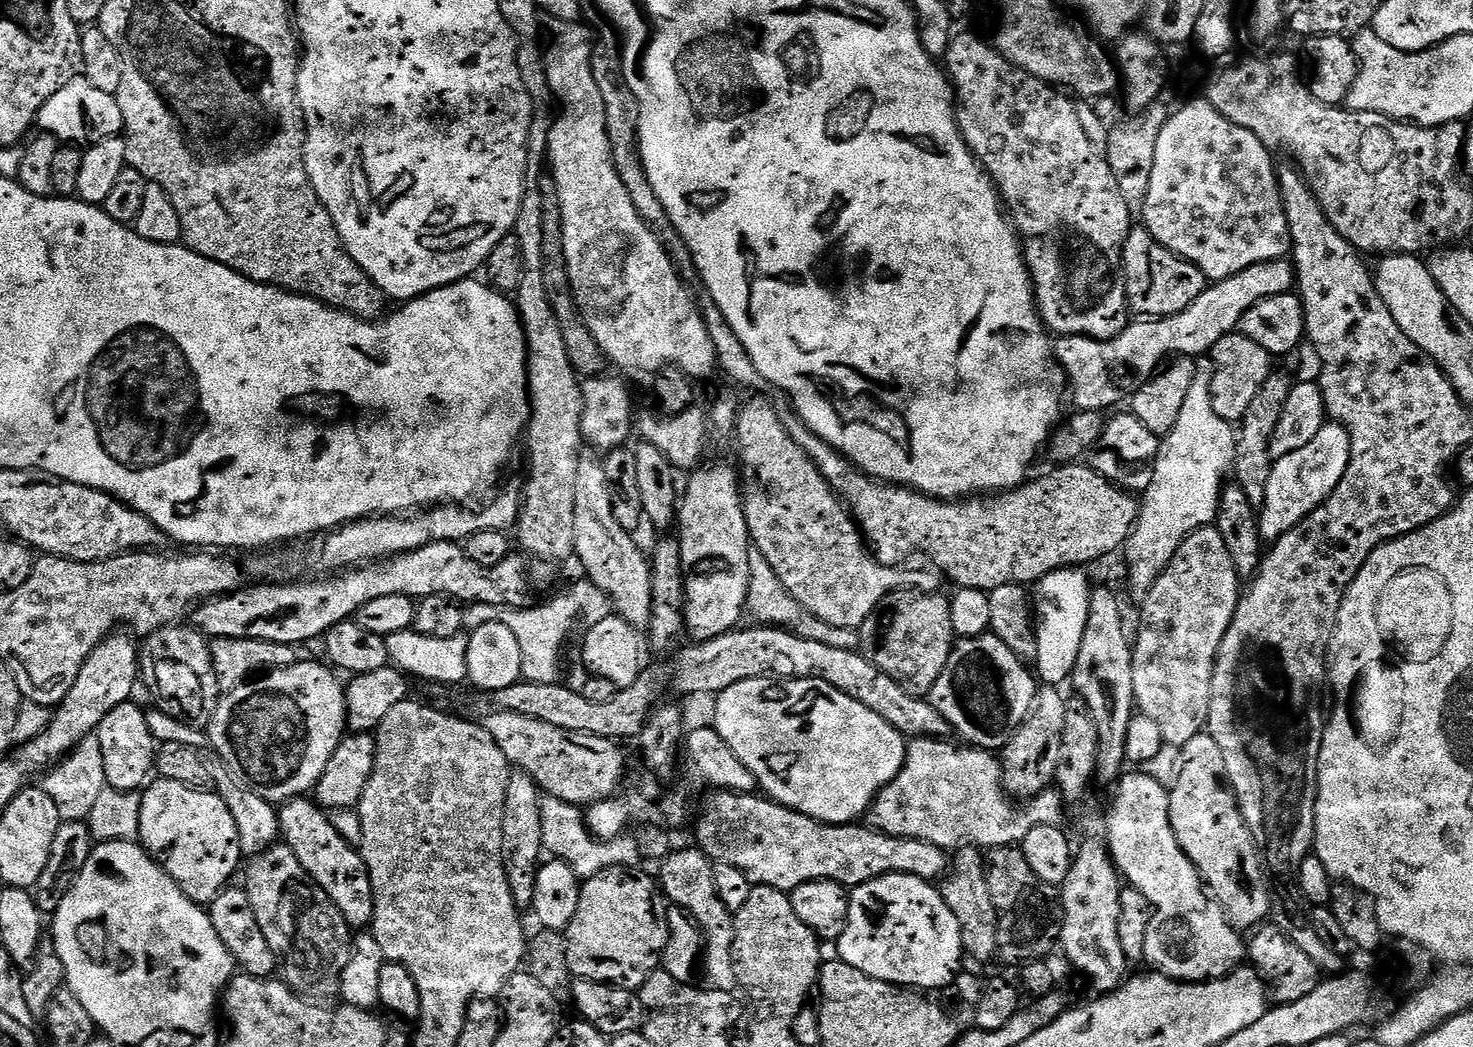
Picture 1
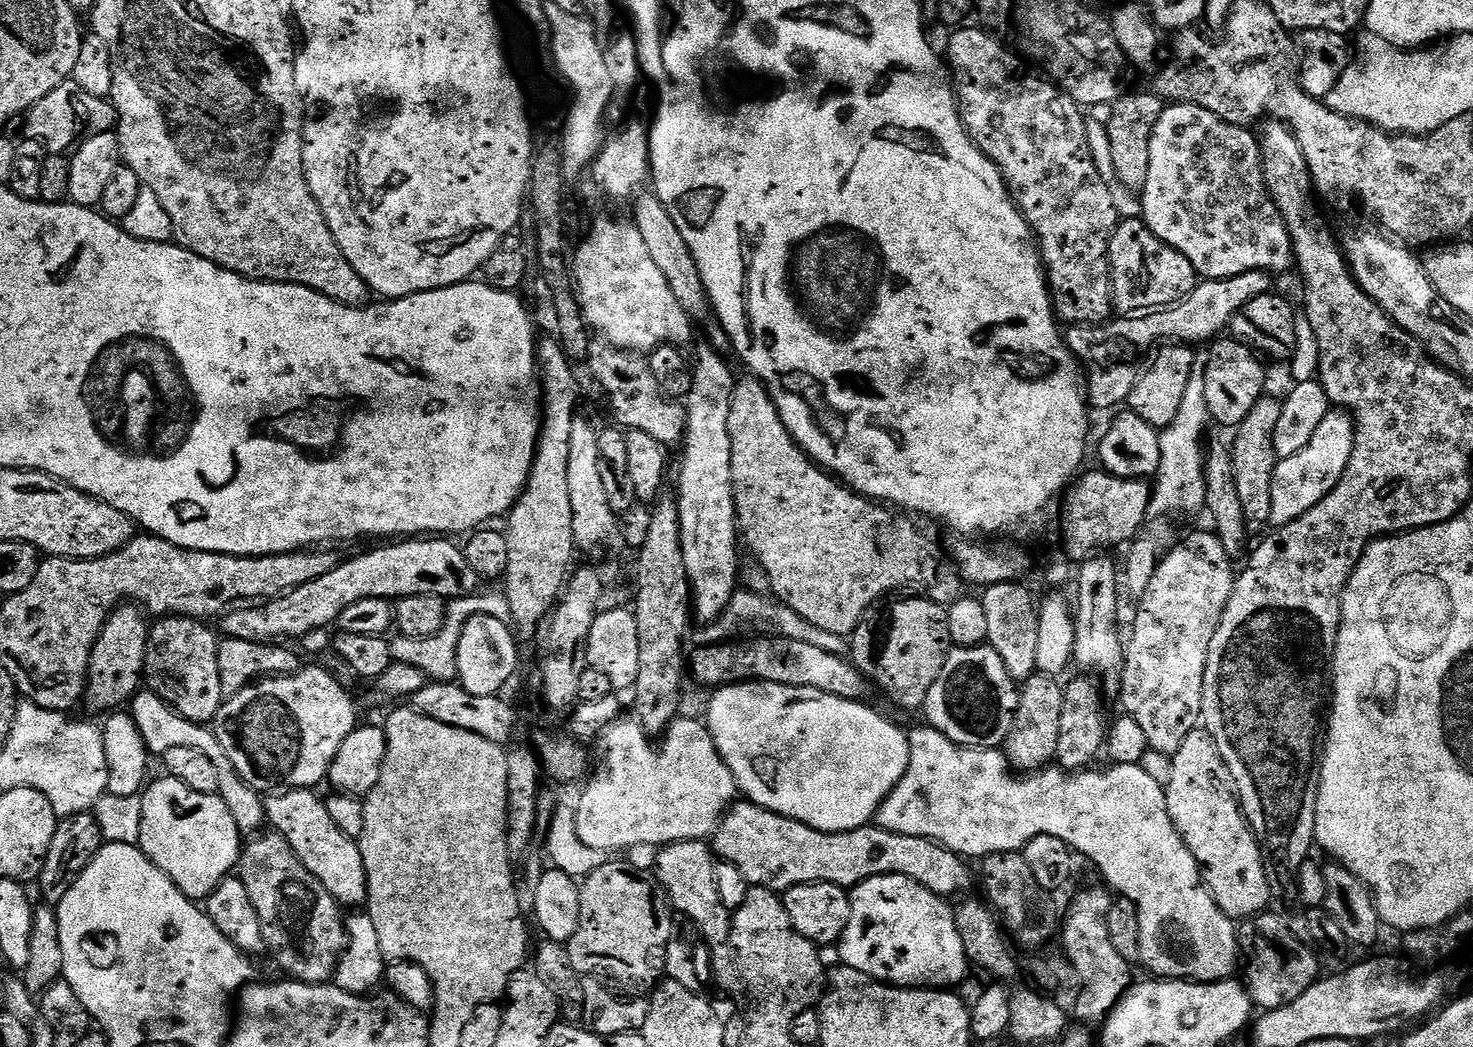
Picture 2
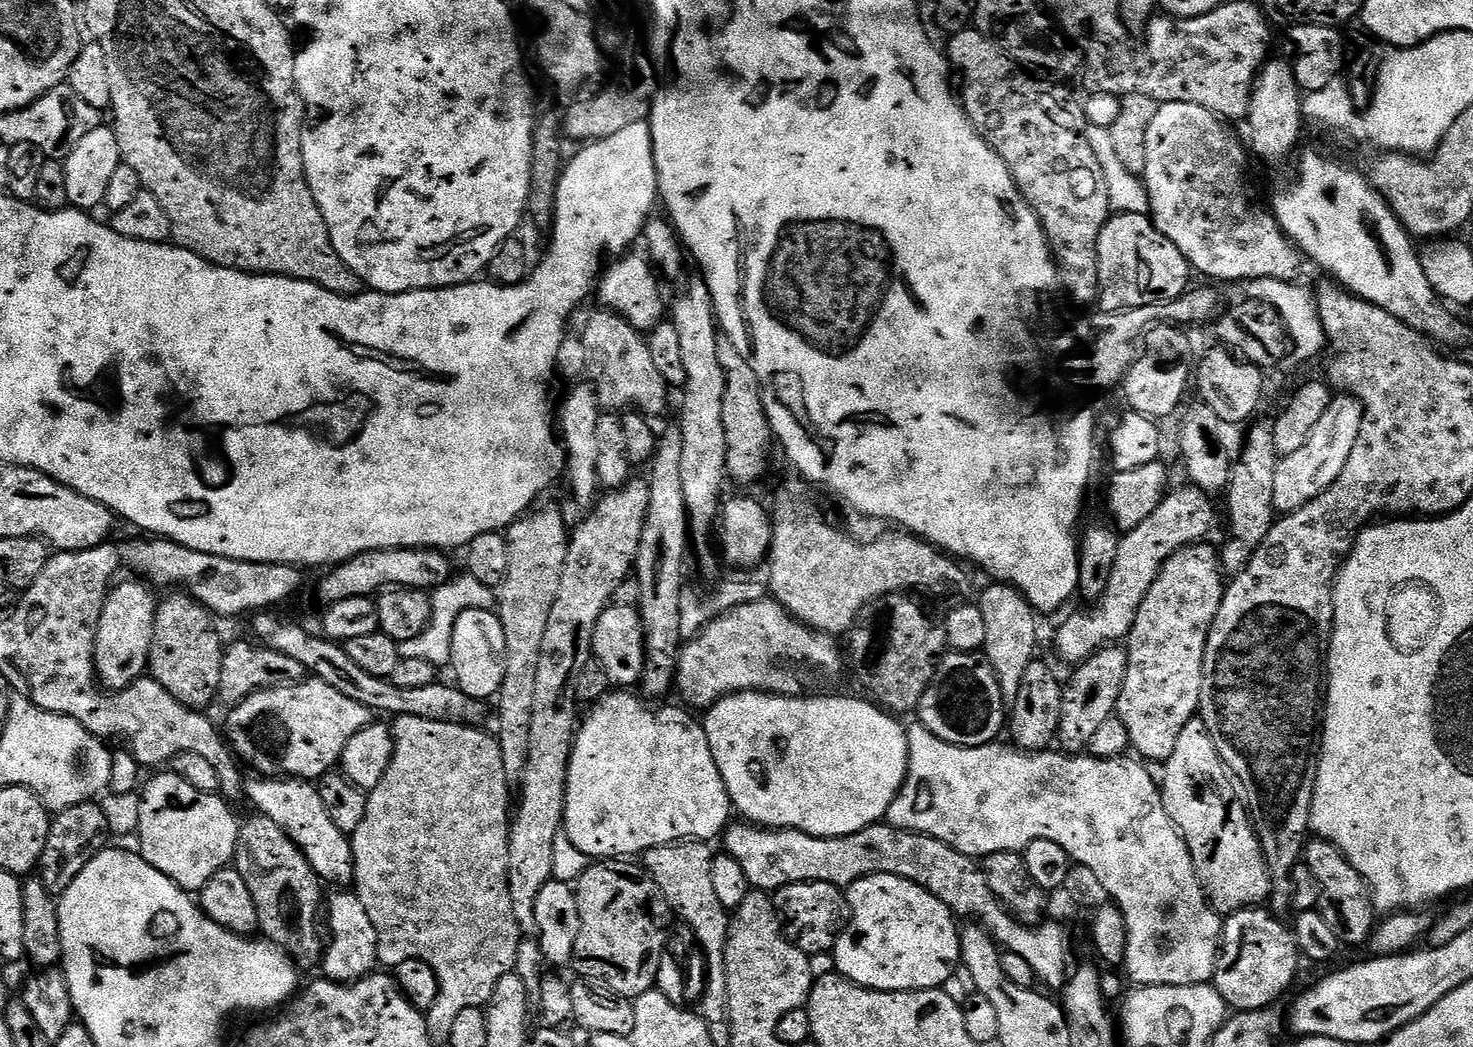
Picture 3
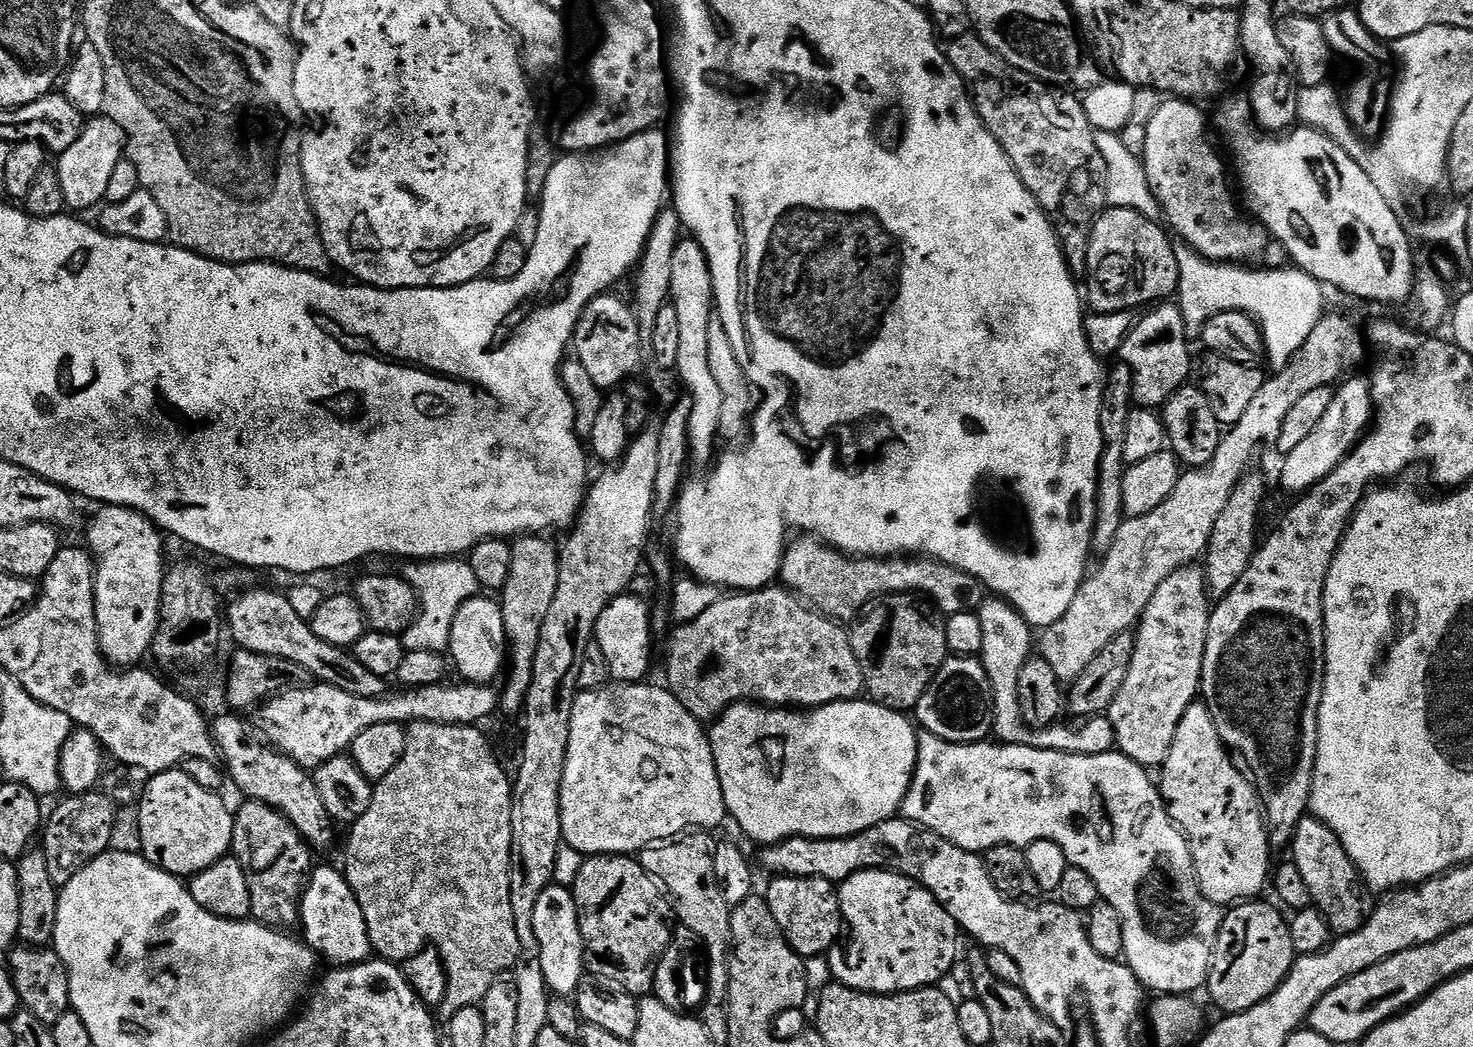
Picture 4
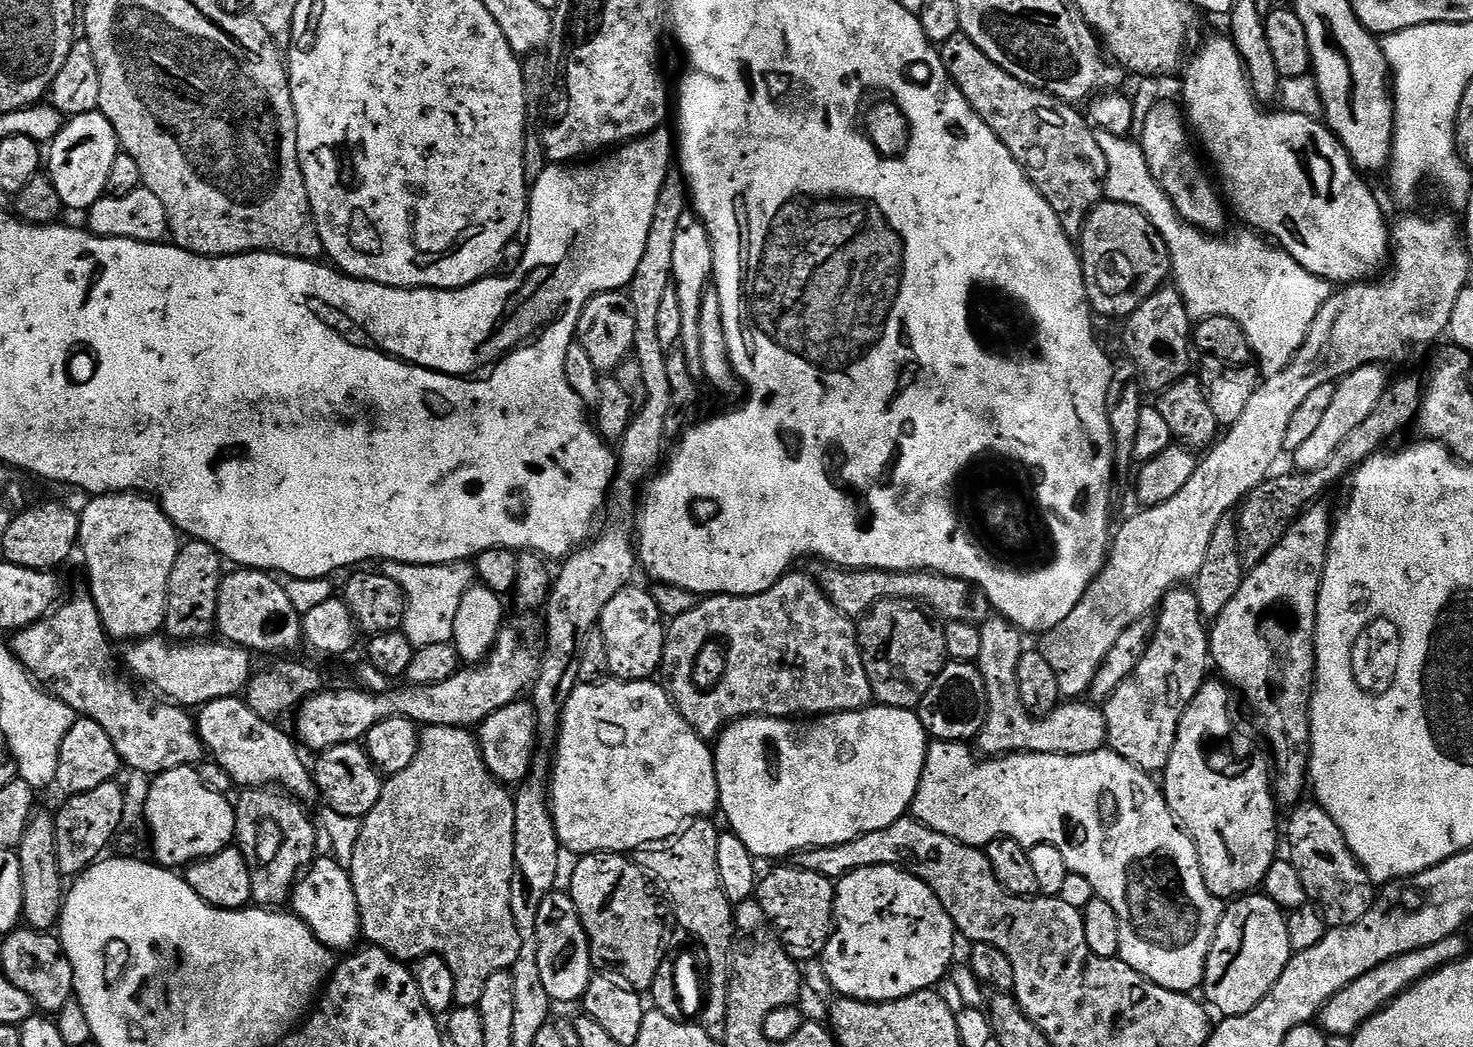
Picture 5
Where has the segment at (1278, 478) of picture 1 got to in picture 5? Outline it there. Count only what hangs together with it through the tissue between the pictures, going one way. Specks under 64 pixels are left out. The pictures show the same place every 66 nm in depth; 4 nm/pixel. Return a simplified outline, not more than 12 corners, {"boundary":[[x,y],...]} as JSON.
{"boundary":[[1381,365],[1336,384],[1318,431],[1294,454],[1299,471],[1330,462],[1388,389]]}

